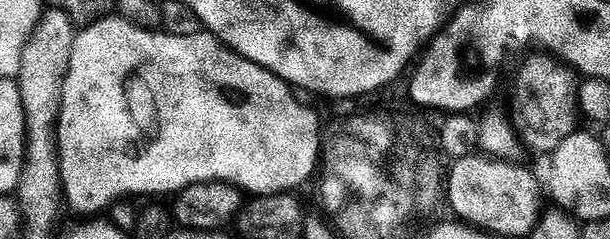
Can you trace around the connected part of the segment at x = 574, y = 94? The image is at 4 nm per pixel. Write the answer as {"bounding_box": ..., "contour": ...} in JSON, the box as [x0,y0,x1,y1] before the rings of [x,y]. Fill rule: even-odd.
{"bounding_box":[514,53,580,153],"contour":[[[542,53],[546,55],[530,55],[527,57],[526,60],[522,63],[522,68],[518,71],[518,80],[515,81],[514,87],[514,107],[518,110],[518,119],[516,115],[516,130],[518,133],[518,138],[521,140],[523,144],[526,143],[528,146],[531,147],[534,151],[544,151],[544,153],[551,153],[556,149],[558,145],[560,145],[561,141],[568,137],[569,134],[572,134],[576,130],[576,124],[574,122],[579,122],[580,119],[580,112],[578,109],[578,85],[579,80],[576,78],[575,72],[571,70],[567,64],[563,63],[561,59],[555,57],[553,54],[550,53]]]}

